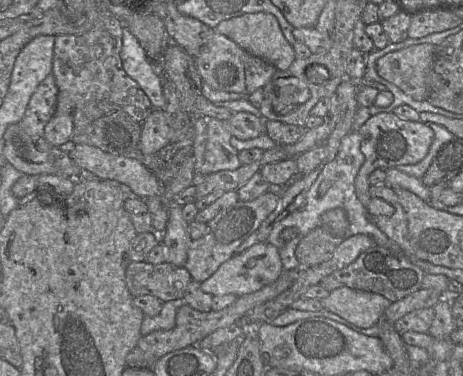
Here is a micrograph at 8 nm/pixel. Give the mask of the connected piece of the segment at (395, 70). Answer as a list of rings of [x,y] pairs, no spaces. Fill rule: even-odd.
[[[424,43],[389,52],[377,60],[376,71],[413,99],[427,101],[435,49],[436,45]]]

